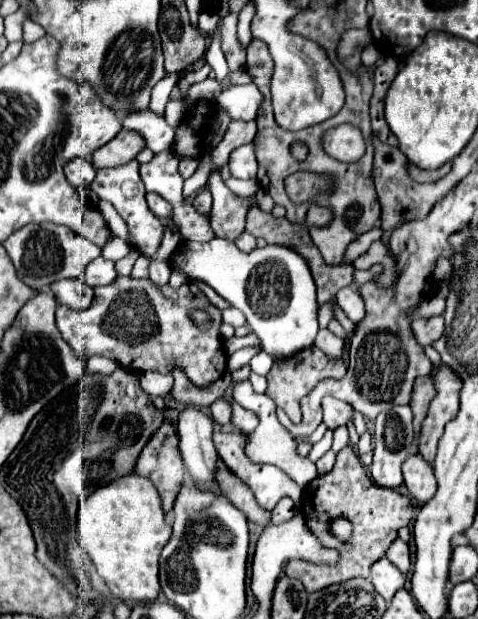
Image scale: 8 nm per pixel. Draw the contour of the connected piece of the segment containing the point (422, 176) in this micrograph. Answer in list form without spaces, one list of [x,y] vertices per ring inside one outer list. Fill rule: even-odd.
[[[409,162],[407,164],[407,172],[409,172],[409,176],[411,176],[411,180],[415,180],[415,182],[435,182],[435,180],[439,180],[443,174],[447,174],[451,170],[451,162],[447,162],[447,164],[443,164],[441,168],[437,168],[437,170],[423,170],[423,168],[419,168],[419,166],[415,166],[413,162]]]

